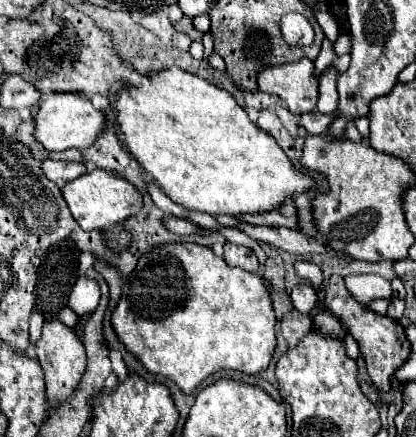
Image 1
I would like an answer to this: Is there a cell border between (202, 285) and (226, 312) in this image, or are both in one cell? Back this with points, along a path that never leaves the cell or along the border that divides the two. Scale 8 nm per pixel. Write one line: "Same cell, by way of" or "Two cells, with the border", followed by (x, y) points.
Same cell, by way of (224, 310)

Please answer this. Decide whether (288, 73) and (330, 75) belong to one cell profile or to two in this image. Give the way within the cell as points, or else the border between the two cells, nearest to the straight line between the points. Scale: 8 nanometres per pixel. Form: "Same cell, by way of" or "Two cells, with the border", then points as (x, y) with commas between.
Two cells, with the border (316, 111), (317, 102), (319, 99), (320, 79), (322, 75)

